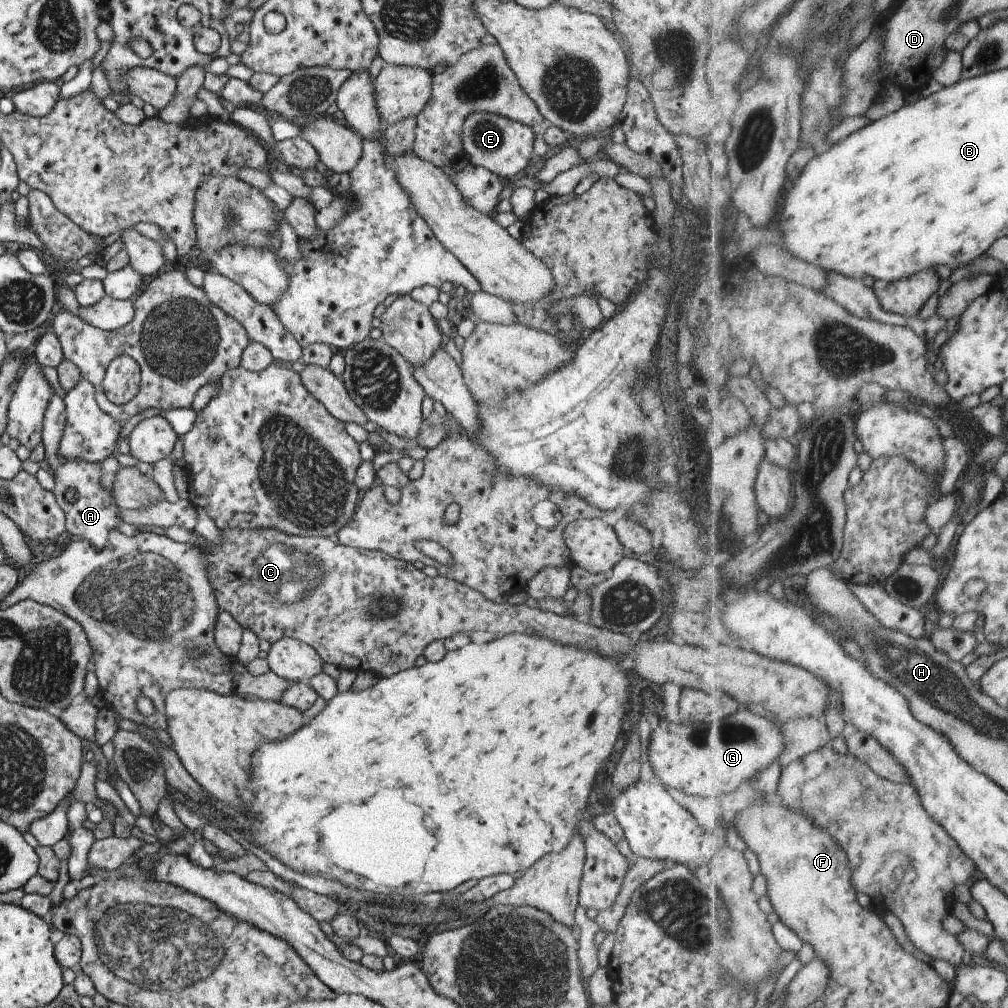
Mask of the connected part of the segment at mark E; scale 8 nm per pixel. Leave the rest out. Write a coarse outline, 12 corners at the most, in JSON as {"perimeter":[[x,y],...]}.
{"perimeter":[[471,112],[462,156],[509,180],[531,160],[530,126]]}

